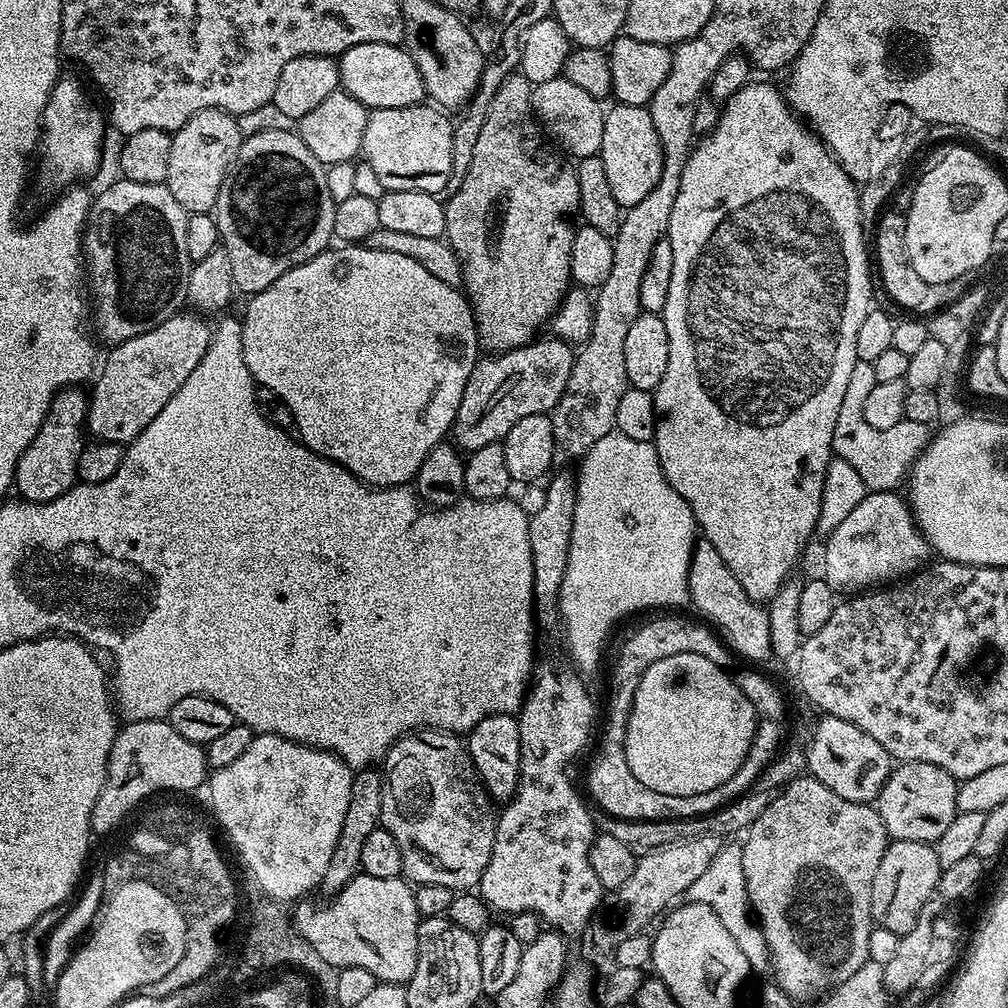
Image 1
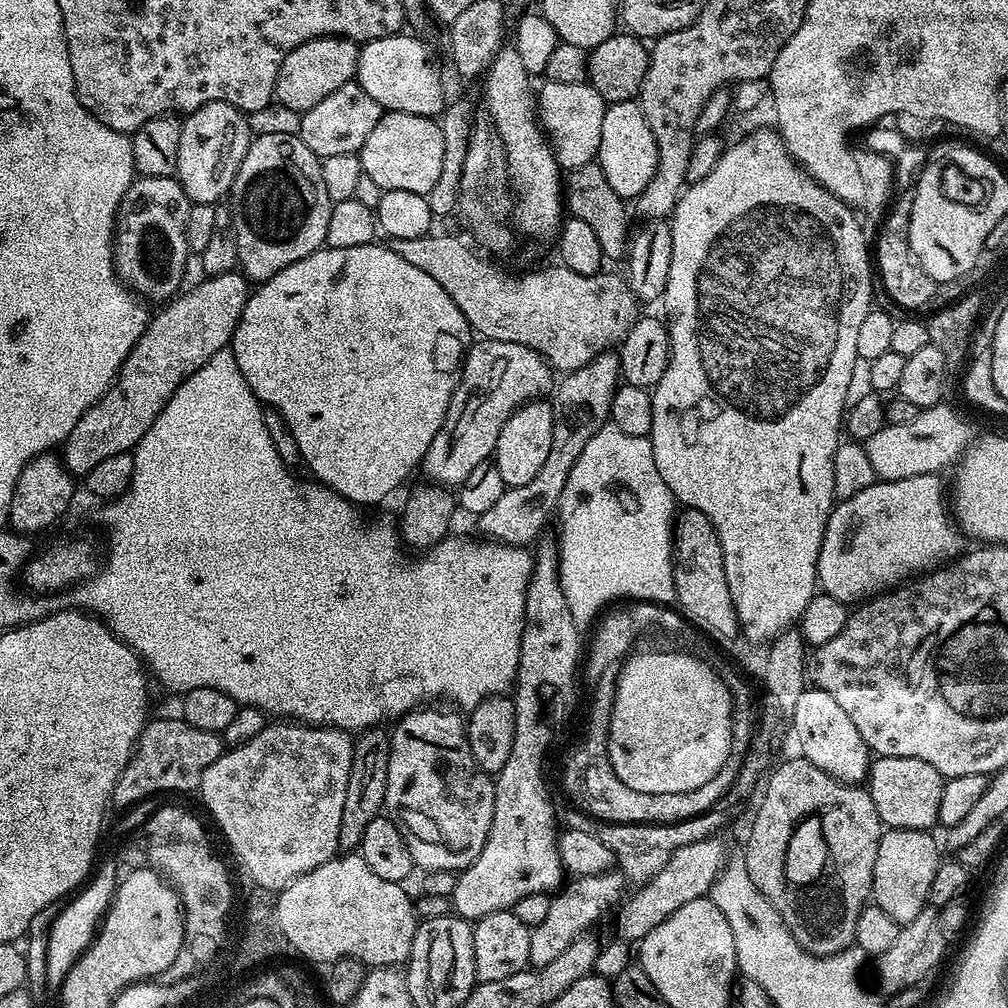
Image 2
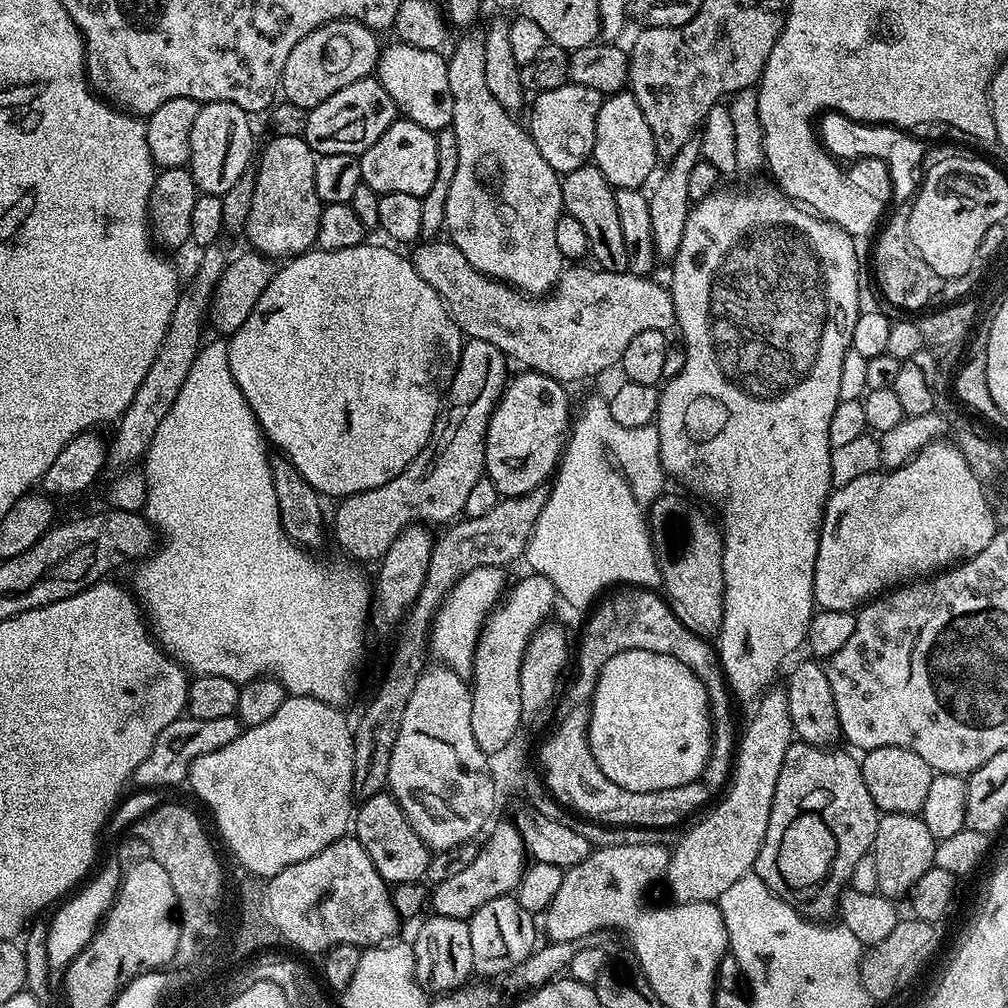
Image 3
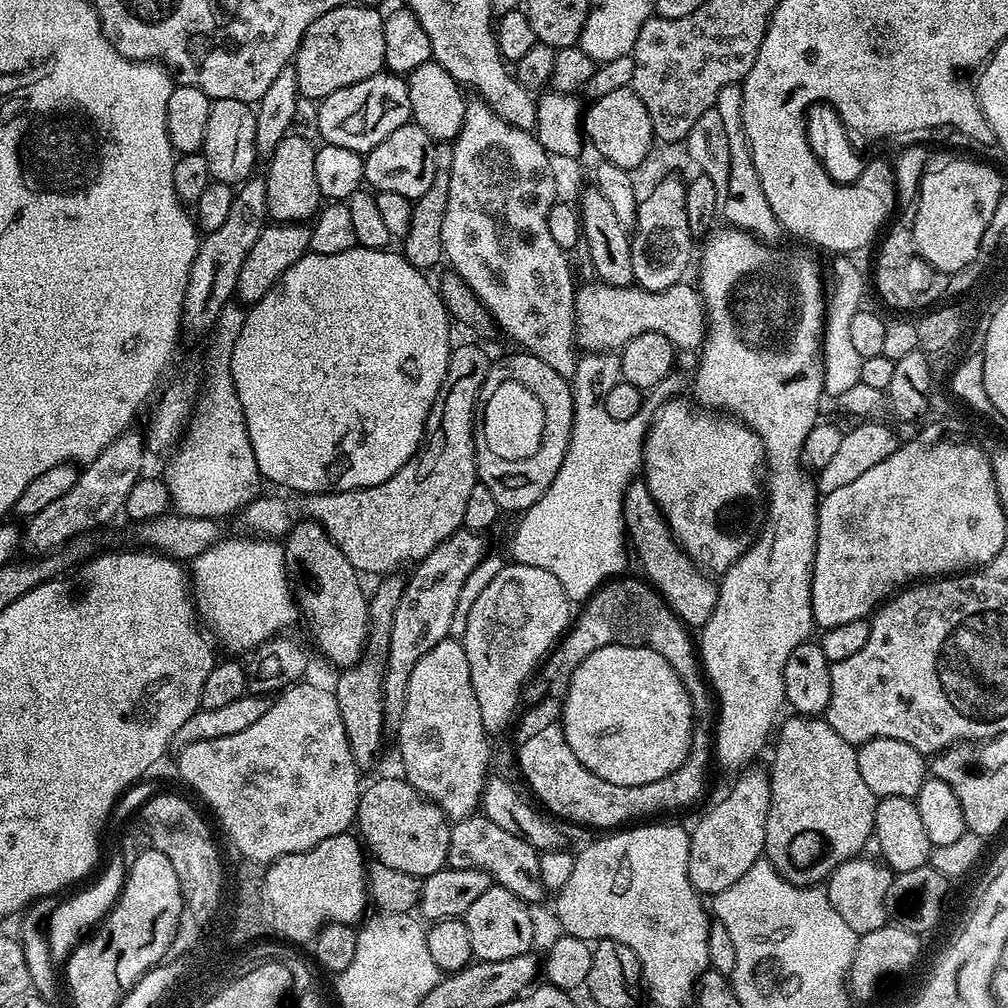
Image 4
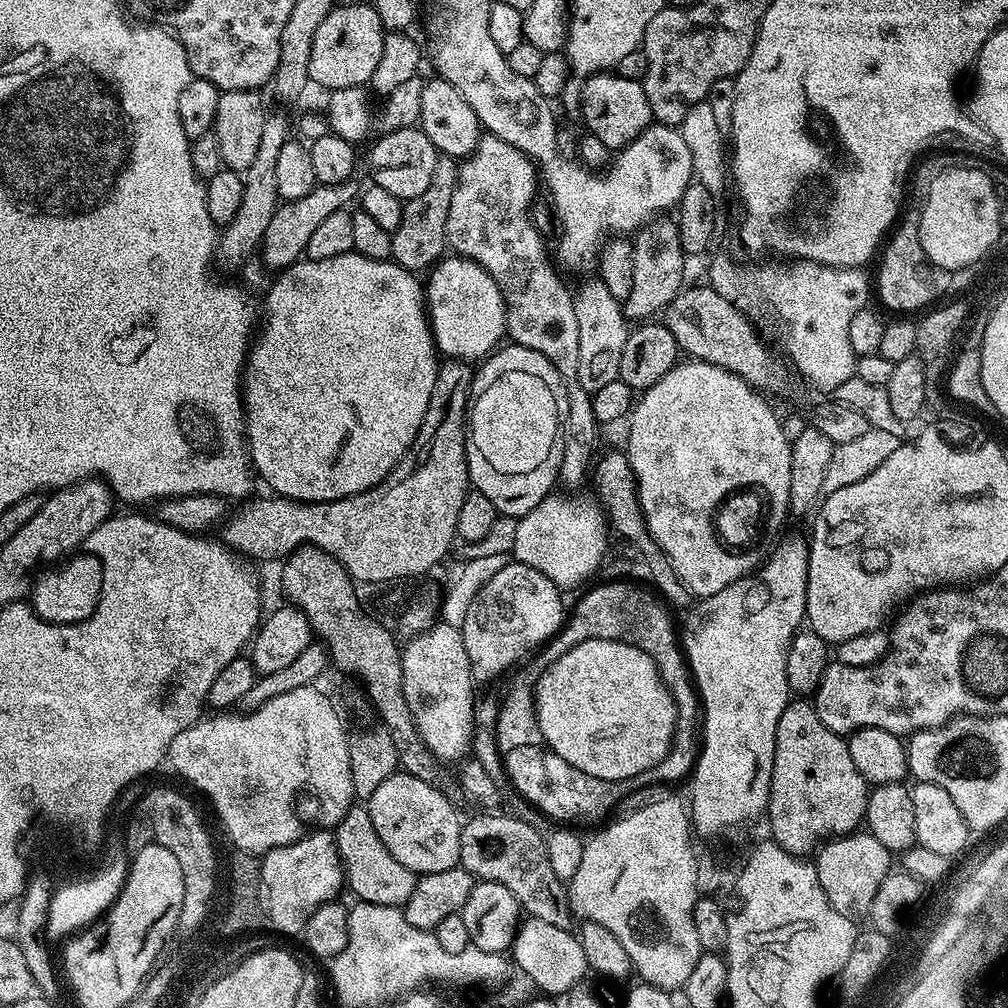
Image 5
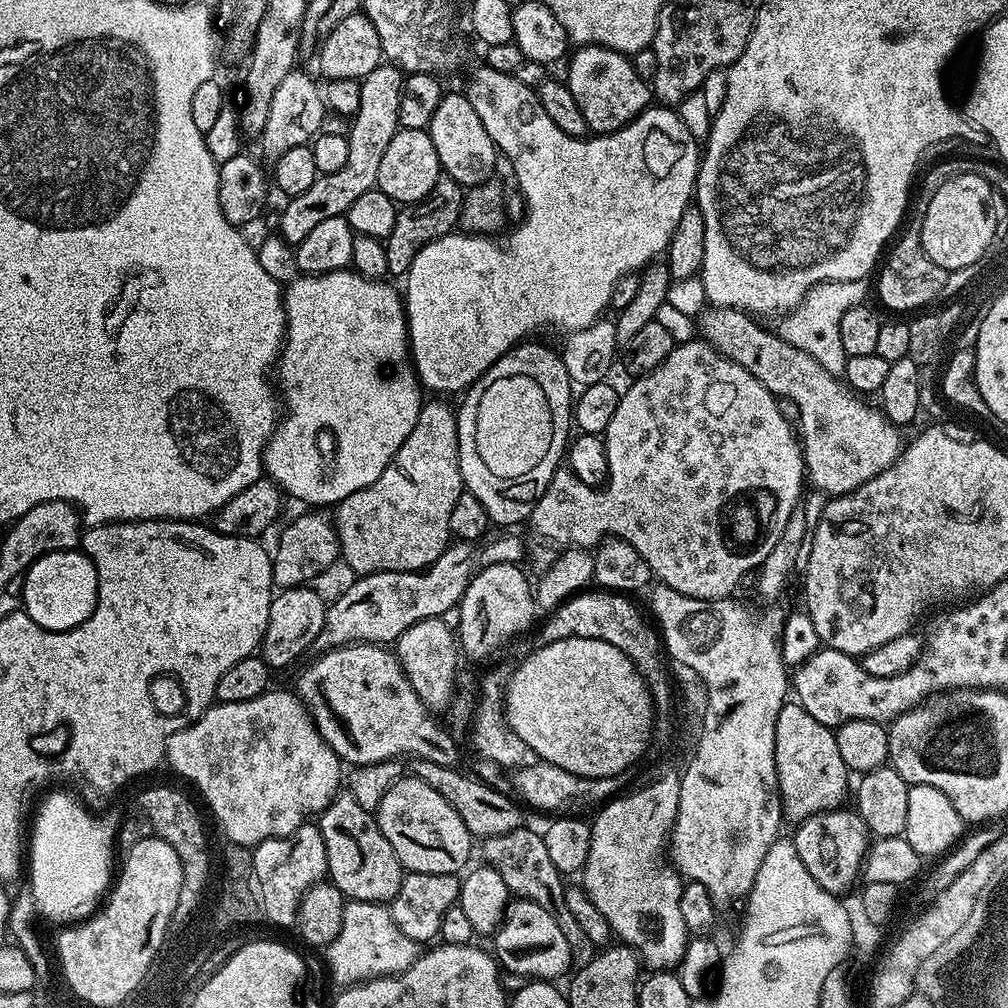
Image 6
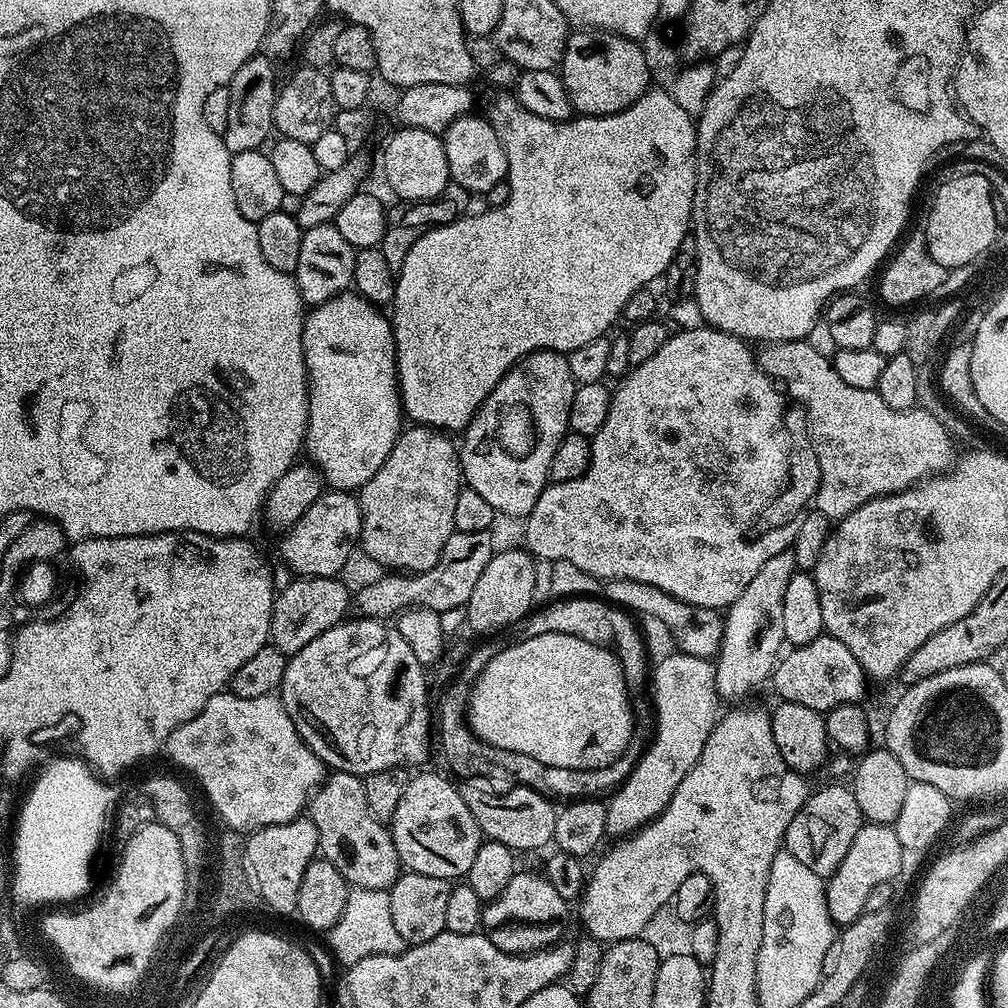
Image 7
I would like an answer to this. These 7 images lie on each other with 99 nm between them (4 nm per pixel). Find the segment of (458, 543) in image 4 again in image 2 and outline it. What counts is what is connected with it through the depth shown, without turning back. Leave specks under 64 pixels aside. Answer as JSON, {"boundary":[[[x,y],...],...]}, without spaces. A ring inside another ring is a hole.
{"boundary":[[[612,350],[598,354],[586,362],[586,366],[567,373],[561,380],[564,381],[555,385],[550,396],[554,414],[554,442],[550,442],[550,455],[530,483],[526,486],[505,487],[502,498],[498,498],[498,502],[494,502],[486,514],[479,516],[478,524],[484,531],[481,533],[487,539],[501,544],[528,546],[541,535],[539,532],[548,519],[551,516],[553,519],[560,507],[562,486],[566,486],[566,478],[570,478],[570,470],[574,470],[578,454],[582,454],[582,450],[586,450],[586,442],[590,442],[590,438],[594,438],[594,434],[598,434],[598,430],[609,423],[612,399],[622,380],[619,355]],[[383,727],[365,728],[355,737],[350,762],[350,782],[346,782],[346,803],[342,806],[342,827],[338,829],[338,842],[344,850],[359,849],[366,826],[385,811],[386,782],[390,766],[392,741]]]}

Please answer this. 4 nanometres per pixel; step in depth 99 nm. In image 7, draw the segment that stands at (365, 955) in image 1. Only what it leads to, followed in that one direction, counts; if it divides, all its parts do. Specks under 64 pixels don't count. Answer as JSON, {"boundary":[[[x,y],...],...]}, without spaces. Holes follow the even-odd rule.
{"boundary":[[[301,814],[290,822],[257,828],[247,837],[245,850],[250,862],[250,874],[256,875],[263,903],[291,917],[298,906],[302,874],[306,874],[306,866],[310,866],[310,862],[317,859],[320,852],[318,826],[314,826],[307,815]]]}

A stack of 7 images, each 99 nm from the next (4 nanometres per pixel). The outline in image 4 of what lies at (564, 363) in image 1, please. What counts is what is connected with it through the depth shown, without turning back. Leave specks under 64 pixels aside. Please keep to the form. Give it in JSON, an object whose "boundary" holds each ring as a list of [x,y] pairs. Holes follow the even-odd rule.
{"boundary":[[[457,343],[452,350],[442,390],[428,415],[424,430],[425,441],[419,453],[413,456],[410,462],[406,462],[406,466],[402,466],[398,474],[386,478],[386,482],[378,486],[345,492],[280,494],[284,496],[257,495],[255,500],[241,508],[238,513],[240,524],[245,528],[243,531],[256,538],[283,538],[299,520],[305,518],[313,520],[326,530],[326,534],[330,534],[334,546],[338,546],[338,550],[346,554],[350,566],[354,566],[361,574],[373,572],[376,578],[395,573],[403,564],[411,565],[426,558],[426,554],[430,554],[434,546],[438,546],[455,532],[461,531],[466,514],[466,501],[470,499],[470,490],[474,490],[478,482],[476,475],[478,440],[474,435],[474,424],[472,428],[472,411],[475,408],[477,411],[478,401],[486,388],[489,371],[488,356],[478,345]]]}

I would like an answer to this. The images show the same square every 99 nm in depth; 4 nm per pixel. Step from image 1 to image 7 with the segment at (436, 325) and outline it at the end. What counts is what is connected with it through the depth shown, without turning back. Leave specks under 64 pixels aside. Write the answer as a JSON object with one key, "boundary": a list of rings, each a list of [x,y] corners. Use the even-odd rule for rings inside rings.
{"boundary":[[[349,290],[339,292],[334,298],[315,305],[305,315],[302,330],[302,346],[304,347],[304,365],[308,371],[308,429],[304,435],[303,451],[307,459],[315,464],[317,470],[324,476],[324,483],[329,489],[340,489],[344,492],[359,490],[363,484],[370,482],[374,474],[390,458],[390,450],[394,450],[394,442],[402,431],[402,409],[400,407],[400,383],[396,377],[396,339],[392,333],[392,321],[387,315],[383,316],[381,309],[372,304],[366,297]]]}

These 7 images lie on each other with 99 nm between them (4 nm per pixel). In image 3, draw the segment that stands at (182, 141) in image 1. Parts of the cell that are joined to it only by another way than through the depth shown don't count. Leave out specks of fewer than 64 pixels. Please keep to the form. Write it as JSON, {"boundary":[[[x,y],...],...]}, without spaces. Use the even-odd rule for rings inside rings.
{"boundary":[[[221,100],[213,104],[204,104],[198,118],[194,118],[194,126],[190,129],[190,158],[186,167],[203,195],[224,196],[226,190],[230,190],[230,186],[234,186],[234,182],[238,182],[238,178],[242,178],[242,174],[249,171],[254,160],[254,152],[252,156],[252,124],[248,120],[251,120],[249,113]]]}

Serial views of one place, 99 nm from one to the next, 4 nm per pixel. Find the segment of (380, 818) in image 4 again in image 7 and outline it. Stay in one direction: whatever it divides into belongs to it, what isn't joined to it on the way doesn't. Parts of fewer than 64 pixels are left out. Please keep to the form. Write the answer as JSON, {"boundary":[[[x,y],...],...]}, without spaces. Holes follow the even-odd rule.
{"boundary":[[[436,772],[413,775],[402,790],[390,829],[398,858],[407,871],[456,882],[467,877],[482,837],[478,822],[474,822],[474,814],[470,814],[470,806],[466,806],[460,796],[459,787],[444,776]]]}

